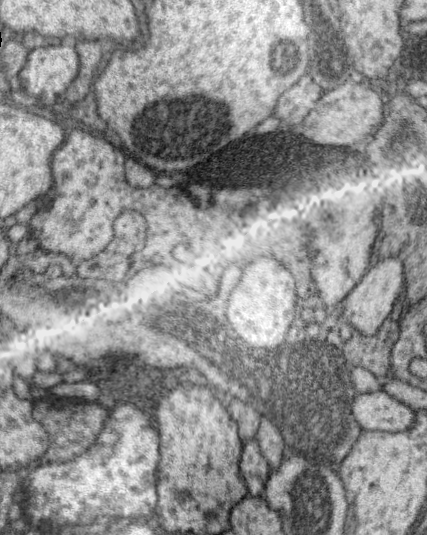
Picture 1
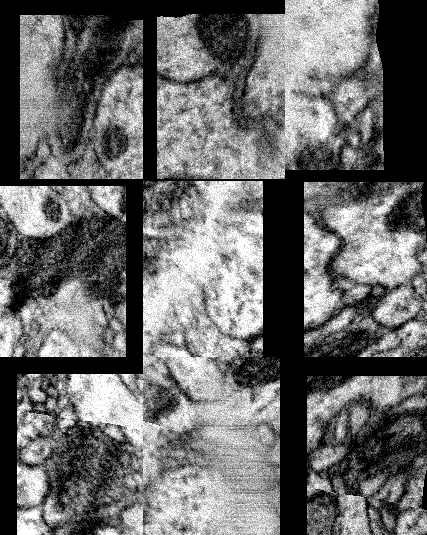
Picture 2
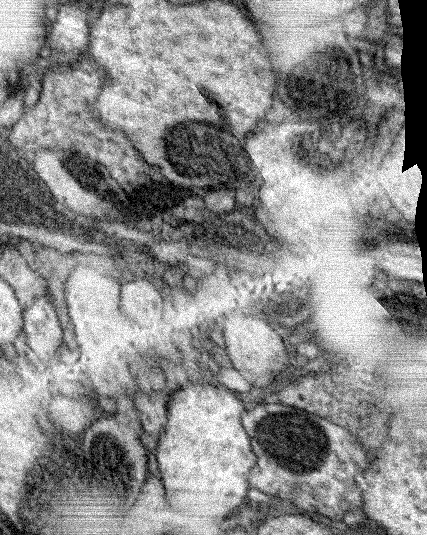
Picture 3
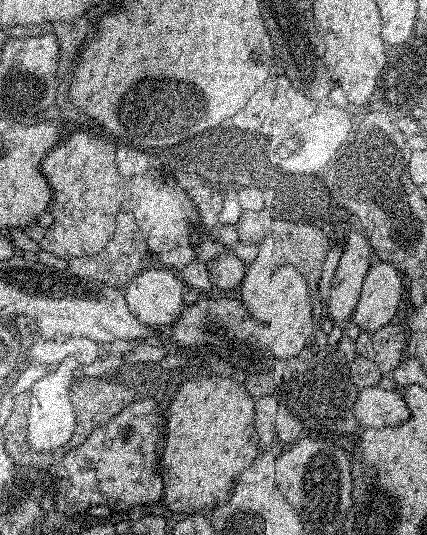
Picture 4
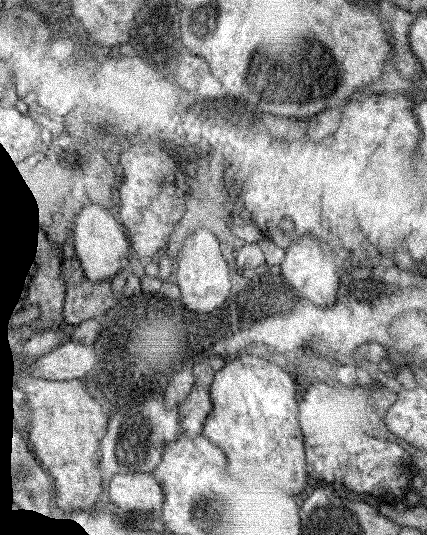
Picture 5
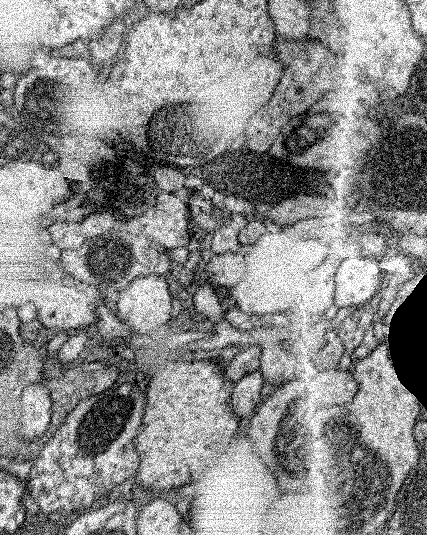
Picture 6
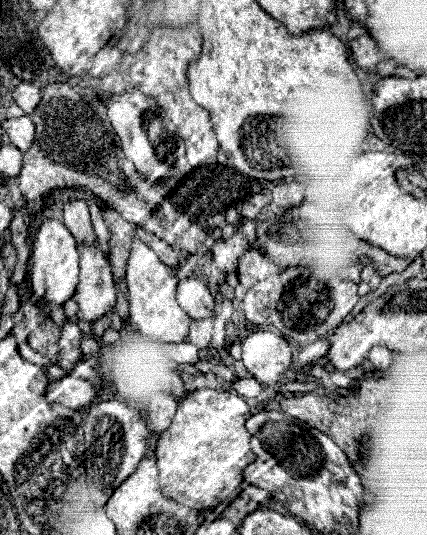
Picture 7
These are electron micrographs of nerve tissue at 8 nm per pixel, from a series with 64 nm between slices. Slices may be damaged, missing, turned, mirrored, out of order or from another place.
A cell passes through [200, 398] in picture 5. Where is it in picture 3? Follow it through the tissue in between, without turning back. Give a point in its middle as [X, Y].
[153, 407]

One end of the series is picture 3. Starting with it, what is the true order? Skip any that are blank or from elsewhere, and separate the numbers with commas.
3, 7, 6, 4, 2, 1, 5

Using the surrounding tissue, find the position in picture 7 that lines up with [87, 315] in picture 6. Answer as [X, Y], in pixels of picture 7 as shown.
[322, 359]

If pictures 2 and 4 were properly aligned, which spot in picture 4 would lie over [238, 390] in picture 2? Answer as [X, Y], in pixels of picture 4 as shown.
[110, 307]

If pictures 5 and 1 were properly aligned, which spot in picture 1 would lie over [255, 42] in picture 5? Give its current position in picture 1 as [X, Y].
[227, 94]

